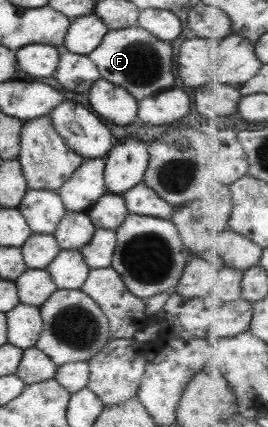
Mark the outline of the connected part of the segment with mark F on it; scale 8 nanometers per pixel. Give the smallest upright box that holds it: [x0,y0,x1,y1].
[87,26,178,102]

